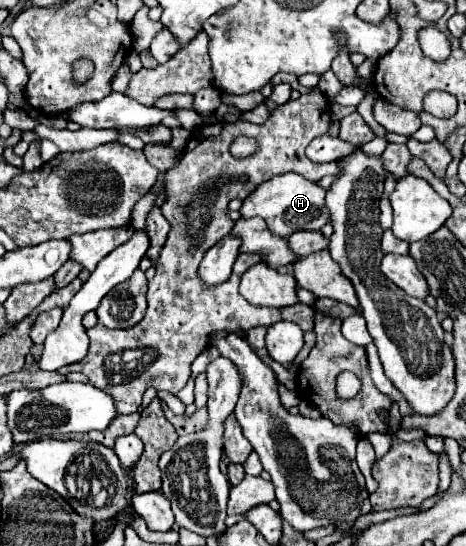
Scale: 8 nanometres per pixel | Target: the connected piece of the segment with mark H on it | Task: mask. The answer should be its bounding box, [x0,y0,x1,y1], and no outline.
[240,173,328,237]

